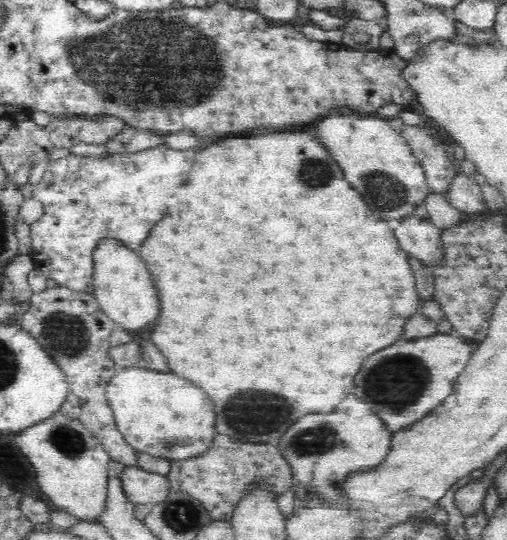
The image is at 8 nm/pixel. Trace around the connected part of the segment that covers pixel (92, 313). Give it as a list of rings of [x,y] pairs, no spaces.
[[[59,286],[44,289],[40,293],[31,293],[28,309],[19,316],[18,323],[20,330],[34,338],[34,342],[63,371],[69,394],[83,398],[84,405],[80,410],[79,420],[108,452],[110,459],[125,468],[138,468],[135,450],[118,431],[113,411],[105,398],[105,389],[119,369],[109,353],[112,347],[110,335],[116,330],[116,326],[99,308],[92,291],[77,292]]]

